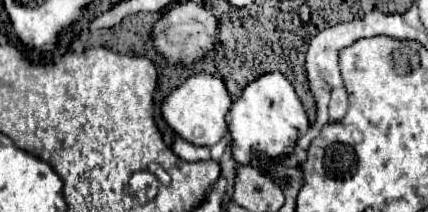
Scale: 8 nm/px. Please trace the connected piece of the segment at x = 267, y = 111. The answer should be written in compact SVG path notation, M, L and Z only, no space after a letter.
M268 72L250 82L242 96L232 104L226 122L236 160L242 164L252 164L252 154L264 152L268 158L274 158L278 154L290 152L294 142L306 132L310 124L294 86L280 72Z

